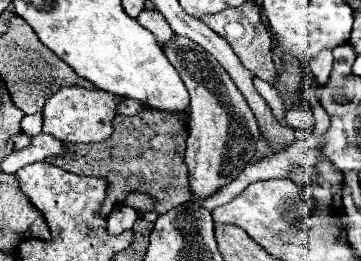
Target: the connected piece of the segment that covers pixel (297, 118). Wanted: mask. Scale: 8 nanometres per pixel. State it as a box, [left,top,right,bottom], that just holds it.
[285,109,313,131]

